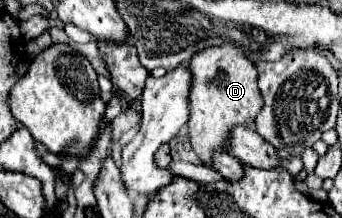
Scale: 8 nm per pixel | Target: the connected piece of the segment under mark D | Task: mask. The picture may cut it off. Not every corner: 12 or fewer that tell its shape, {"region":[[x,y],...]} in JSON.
{"region":[[227,43],[189,61],[201,161],[261,109],[257,69]]}

